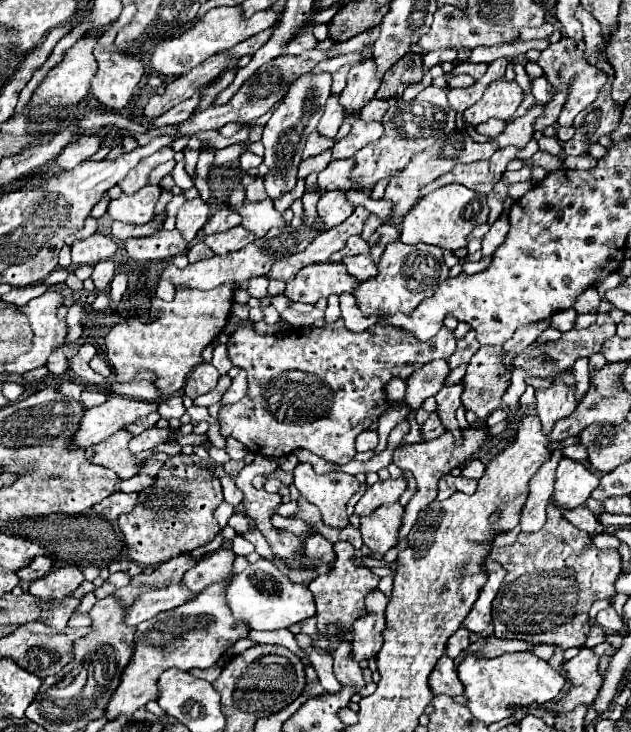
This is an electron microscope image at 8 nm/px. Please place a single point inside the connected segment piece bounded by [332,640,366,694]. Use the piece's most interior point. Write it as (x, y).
(348, 673)

